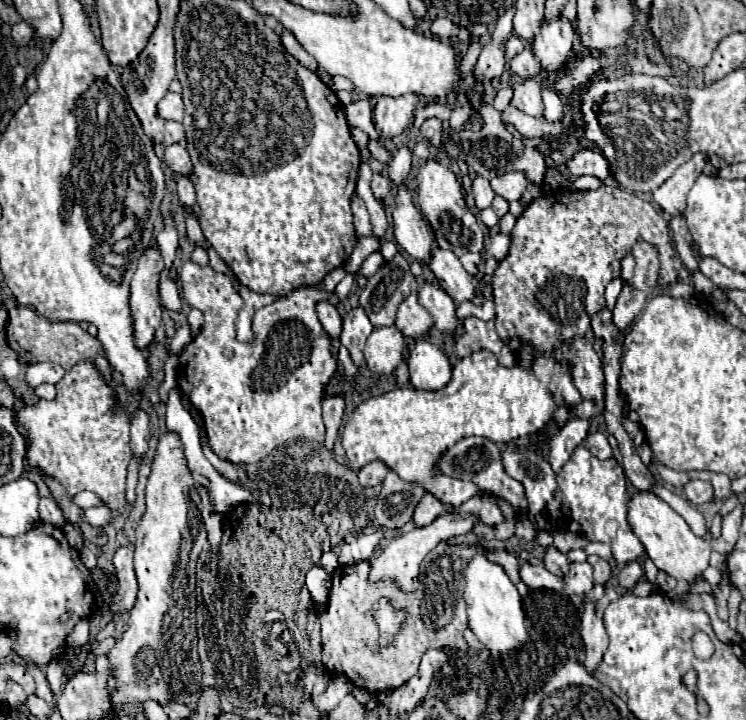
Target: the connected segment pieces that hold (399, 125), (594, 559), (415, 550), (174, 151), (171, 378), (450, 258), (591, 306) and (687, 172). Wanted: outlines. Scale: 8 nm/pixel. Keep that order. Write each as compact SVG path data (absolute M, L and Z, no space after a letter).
M406 94L400 98L382 96L376 100L374 124L384 140L390 140L402 134L410 126L416 102L418 102L418 96L414 94Z
M588 556L588 564L594 568L594 582L596 584L606 584L610 578L610 564L602 560L600 556Z
M478 494L474 496L472 500L464 502L458 512L452 512L452 514L442 514L438 516L432 524L428 526L422 526L422 528L414 528L410 532L404 532L402 536L390 540L380 552L378 556L372 556L370 558L370 564L372 564L372 570L370 570L370 576L368 580L370 582L394 582L402 592L414 592L418 588L418 568L420 568L420 562L426 558L426 554L430 550L434 550L440 542L444 540L450 540L454 536L462 536L462 534L468 534L472 524L474 524L474 516L480 516L482 522L494 526L498 522L502 522L502 512L498 508L500 504L500 498L498 496L492 496L492 494Z
M172 144L166 148L166 164L176 172L176 174L182 174L182 176L188 176L192 172L192 162L190 162L190 156L186 152L184 146L180 144Z
M170 352L168 360L164 362L164 382L162 382L160 392L158 392L162 402L166 402L166 398L168 398L168 390L176 384L176 368L178 368L178 358L176 358L174 352Z
M438 248L432 254L430 270L434 272L440 288L452 296L456 304L462 304L466 300L472 300L476 296L476 284L474 278L462 268L458 256L450 250Z
M602 184L598 190L592 190L592 192L572 192L572 190L562 190L558 194L548 194L548 196L542 196L540 200L534 200L532 204L526 206L526 210L522 212L522 216L516 220L516 226L510 234L512 242L510 242L510 250L506 254L504 260L500 260L494 276L492 276L492 286L494 286L494 304L496 304L496 332L498 336L504 340L504 342L510 342L512 338L518 338L522 344L528 344L534 354L544 354L544 352L550 352L550 348L554 348L554 344L562 344L562 340L574 340L574 336L584 336L586 330L590 330L590 316L596 314L602 306L604 306L604 288L606 284L614 278L614 276L620 276L620 260L624 254L628 254L632 250L632 244L642 238L650 244L656 244L658 252L660 252L660 282L658 286L664 288L672 282L678 280L678 272L682 268L682 262L680 262L680 256L676 254L676 250L672 248L670 244L670 236L668 236L668 224L664 220L662 214L658 214L658 210L642 200L640 196L632 194L632 192L626 192L618 186L606 186Z
M696 154L692 160L682 164L672 178L668 178L658 190L654 190L654 204L658 204L666 216L684 212L686 196L694 186L694 180L702 174L704 164L704 156Z

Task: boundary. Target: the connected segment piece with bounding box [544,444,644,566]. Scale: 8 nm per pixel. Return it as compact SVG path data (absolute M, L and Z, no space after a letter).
M582 444L572 452L570 460L564 464L558 480L558 492L554 494L554 500L546 504L544 510L554 512L556 522L564 522L564 518L572 520L574 524L566 524L568 528L574 528L576 532L582 530L582 536L586 536L590 542L604 542L612 548L614 560L624 566L638 556L644 554L642 542L636 538L636 534L628 528L626 520L626 504L628 504L628 490L626 490L626 478L624 470L614 458L598 460L590 454L588 448Z

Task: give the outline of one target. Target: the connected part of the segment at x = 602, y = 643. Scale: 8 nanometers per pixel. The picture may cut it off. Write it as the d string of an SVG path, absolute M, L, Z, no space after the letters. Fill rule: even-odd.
M586 604L582 614L582 640L584 640L584 652L586 652L582 666L590 674L594 674L608 648L608 636L602 620L598 620L594 614L594 604Z

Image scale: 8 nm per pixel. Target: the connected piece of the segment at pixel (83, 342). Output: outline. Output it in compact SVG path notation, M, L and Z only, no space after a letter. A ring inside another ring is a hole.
M12 306L8 308L8 326L6 326L6 336L8 344L12 350L16 350L18 344L18 356L26 364L36 364L36 362L56 362L64 370L70 370L76 362L80 360L90 360L96 364L96 368L106 376L106 380L112 380L110 376L110 364L106 360L106 354L100 346L100 342L90 336L80 324L76 322L50 322L44 316L38 316L34 310L26 306Z

